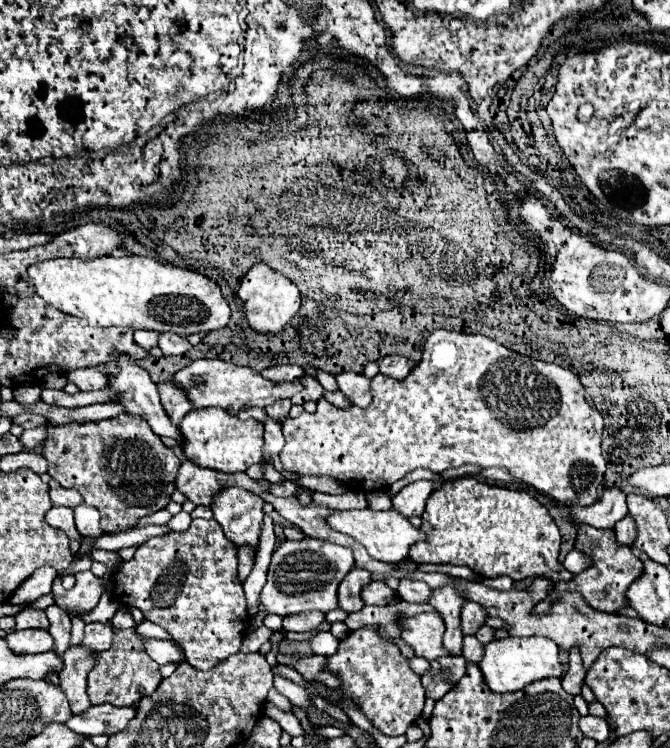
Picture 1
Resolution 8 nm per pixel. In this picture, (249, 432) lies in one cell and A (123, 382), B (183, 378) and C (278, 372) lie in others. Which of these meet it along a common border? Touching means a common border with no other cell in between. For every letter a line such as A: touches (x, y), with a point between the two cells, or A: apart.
A: touches (182, 435)
B: touches (217, 407)
C: apart

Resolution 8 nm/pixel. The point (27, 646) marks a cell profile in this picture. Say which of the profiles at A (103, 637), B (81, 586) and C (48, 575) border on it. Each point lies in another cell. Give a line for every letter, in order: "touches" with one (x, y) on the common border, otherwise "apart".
A: apart
B: apart
C: apart

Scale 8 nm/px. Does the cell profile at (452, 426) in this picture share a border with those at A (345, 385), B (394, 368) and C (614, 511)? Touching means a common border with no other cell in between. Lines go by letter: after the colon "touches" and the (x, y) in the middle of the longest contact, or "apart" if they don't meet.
A: touches (371, 395)
B: touches (395, 378)
C: touches (577, 504)

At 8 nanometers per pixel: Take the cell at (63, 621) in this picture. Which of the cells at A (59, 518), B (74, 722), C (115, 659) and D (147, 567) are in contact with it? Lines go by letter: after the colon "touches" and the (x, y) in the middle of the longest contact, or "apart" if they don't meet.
A: apart
B: apart
C: apart
D: apart

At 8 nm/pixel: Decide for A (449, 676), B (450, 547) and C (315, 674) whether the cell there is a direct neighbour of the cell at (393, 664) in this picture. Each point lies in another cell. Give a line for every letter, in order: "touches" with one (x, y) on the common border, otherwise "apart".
A: touches (423, 687)
B: apart
C: touches (333, 673)

